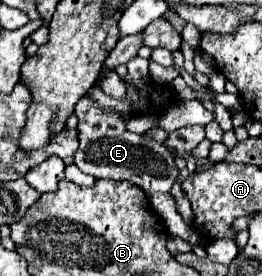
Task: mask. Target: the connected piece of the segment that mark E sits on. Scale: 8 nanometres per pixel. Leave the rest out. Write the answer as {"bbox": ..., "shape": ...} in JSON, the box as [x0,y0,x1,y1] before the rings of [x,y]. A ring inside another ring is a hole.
{"bbox":[75,96,201,244],"shape":[[[83,96],[77,106],[75,106],[75,116],[79,120],[77,132],[79,132],[79,148],[75,152],[75,164],[81,168],[81,172],[91,174],[95,178],[111,178],[111,180],[129,180],[135,186],[139,186],[153,210],[159,214],[163,226],[183,238],[189,244],[201,244],[201,238],[183,222],[183,218],[177,214],[175,200],[171,198],[169,190],[175,184],[179,170],[175,166],[173,154],[159,142],[153,140],[143,140],[139,134],[131,134],[125,128],[123,118],[117,112],[103,112],[101,108],[97,110],[97,104],[89,96]]]}

